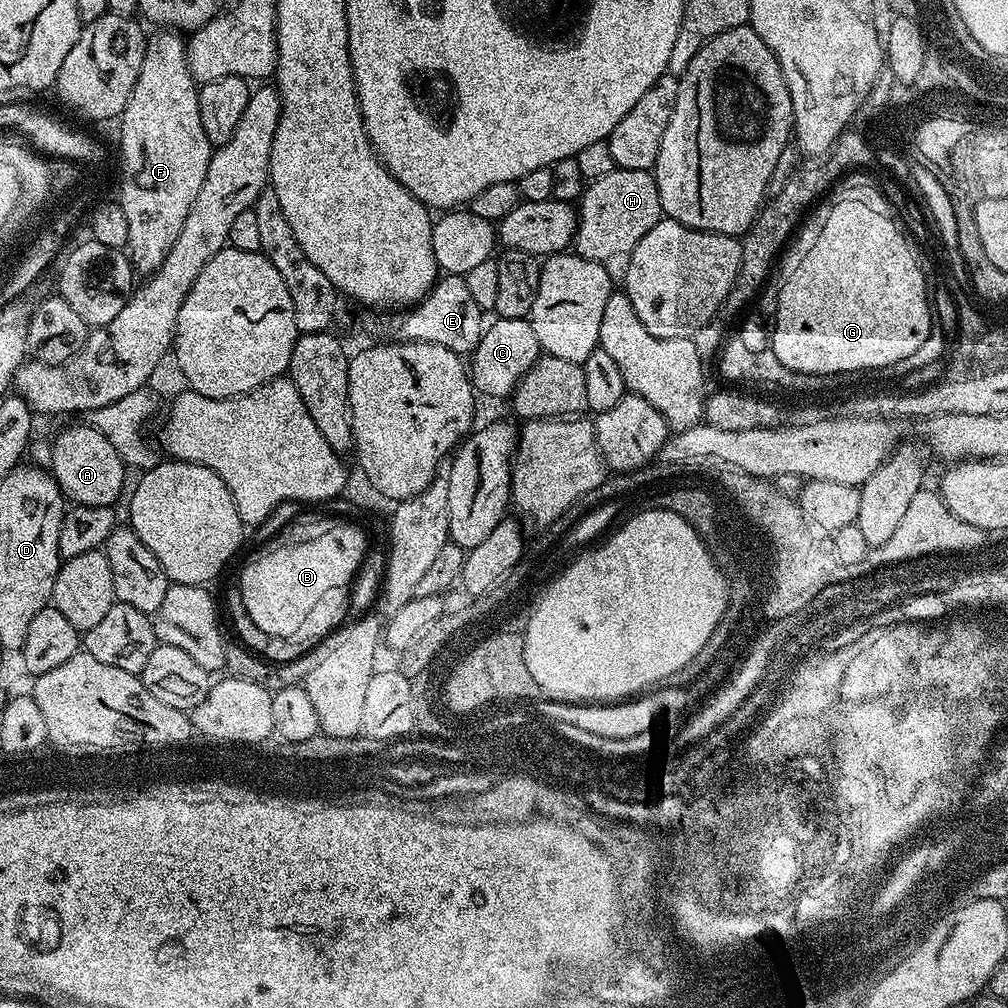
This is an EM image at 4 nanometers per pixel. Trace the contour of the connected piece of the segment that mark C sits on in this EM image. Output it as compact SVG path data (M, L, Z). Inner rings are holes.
M497 317L481 333L478 346L471 353L468 366L472 387L479 395L492 398L509 397L521 377L532 368L541 355L540 343L534 334L531 321L522 319L502 319Z

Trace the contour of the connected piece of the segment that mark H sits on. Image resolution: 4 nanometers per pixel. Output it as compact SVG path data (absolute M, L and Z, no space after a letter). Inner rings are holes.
M613 166L610 174L602 174L602 178L591 181L580 195L574 237L575 255L601 262L609 262L608 260L614 259L615 256L623 257L631 253L633 246L642 238L642 234L649 232L661 219L655 175L649 170L626 170Z

